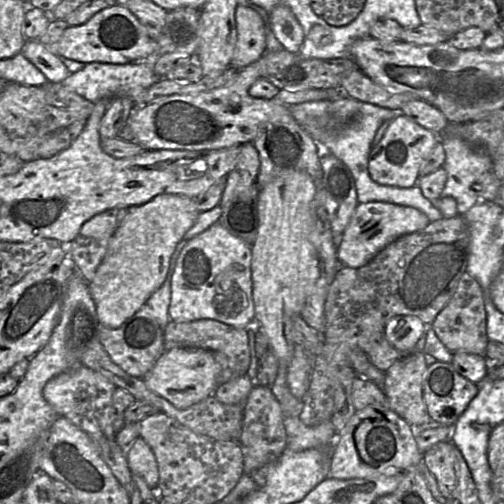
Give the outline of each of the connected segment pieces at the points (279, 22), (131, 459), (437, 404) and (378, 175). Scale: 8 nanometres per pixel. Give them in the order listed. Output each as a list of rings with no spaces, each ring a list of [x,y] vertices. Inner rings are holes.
[[[284,5],[276,6],[269,13],[269,23],[283,49],[291,53],[299,53],[305,35],[291,9]]]
[[[141,437],[136,438],[126,450],[129,468],[154,488],[158,484],[159,470],[155,455],[149,444]]]
[[[437,361],[429,365],[423,375],[423,399],[429,416],[438,424],[452,426],[479,393],[479,386],[454,368],[450,362]]]
[[[405,115],[396,116],[389,124],[381,141],[370,152],[368,171],[373,181],[400,188],[413,187],[420,179],[419,170],[440,138]]]

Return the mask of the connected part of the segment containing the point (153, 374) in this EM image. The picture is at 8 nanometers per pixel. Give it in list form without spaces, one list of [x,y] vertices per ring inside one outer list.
[[[173,348],[157,360],[143,380],[152,392],[166,399],[176,408],[186,409],[214,393],[218,386],[219,376],[225,367],[226,357],[219,352],[201,348]]]

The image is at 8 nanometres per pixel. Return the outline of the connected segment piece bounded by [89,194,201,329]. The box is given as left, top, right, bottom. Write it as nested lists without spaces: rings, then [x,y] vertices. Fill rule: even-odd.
[[[160,194],[145,204],[129,207],[113,234],[105,257],[89,284],[101,325],[119,328],[133,316],[165,282],[171,257],[200,211],[195,199]]]

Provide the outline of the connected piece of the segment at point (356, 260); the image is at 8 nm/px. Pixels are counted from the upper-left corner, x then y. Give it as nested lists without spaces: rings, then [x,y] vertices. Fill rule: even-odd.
[[[379,201],[359,203],[337,250],[340,266],[361,268],[391,242],[401,236],[423,230],[429,223],[428,216],[413,207]]]

